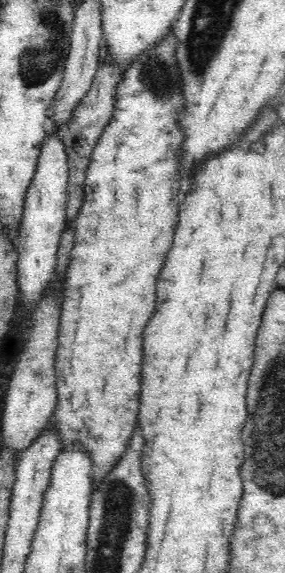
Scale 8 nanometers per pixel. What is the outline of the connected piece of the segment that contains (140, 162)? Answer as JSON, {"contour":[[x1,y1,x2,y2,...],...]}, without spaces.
{"contour":[[174,28,165,35,165,39,157,42,159,42,157,49,149,50,146,56,133,61,131,67,125,69,125,75,121,77,119,85,115,85,113,119,101,134,87,167,85,189,83,189,83,205,77,219,75,219,74,245,63,284,65,290,58,325,58,348,56,349,56,392,58,399,54,409,54,429,57,430,57,437,60,440,59,448,80,444,81,448,84,448,84,451,88,454,90,464,93,465,90,472,93,492,96,492,101,481,104,481,109,473,113,473,114,466,120,465,121,459,125,457,123,453,127,449,127,443,138,428,138,409,139,402,141,402,141,361,144,358,143,329,145,329,145,325,147,325,147,321,153,313,155,289,157,289,155,285,157,285,159,273,165,265,167,251,171,249,171,243,173,243,180,204,185,201,184,194,190,189,189,182,182,178,180,159,178,159,178,149,184,140,183,132,177,125,177,117,183,111,181,109,183,107,183,95,181,95,181,85,179,85,179,68,176,60,178,39,175,37]]}

